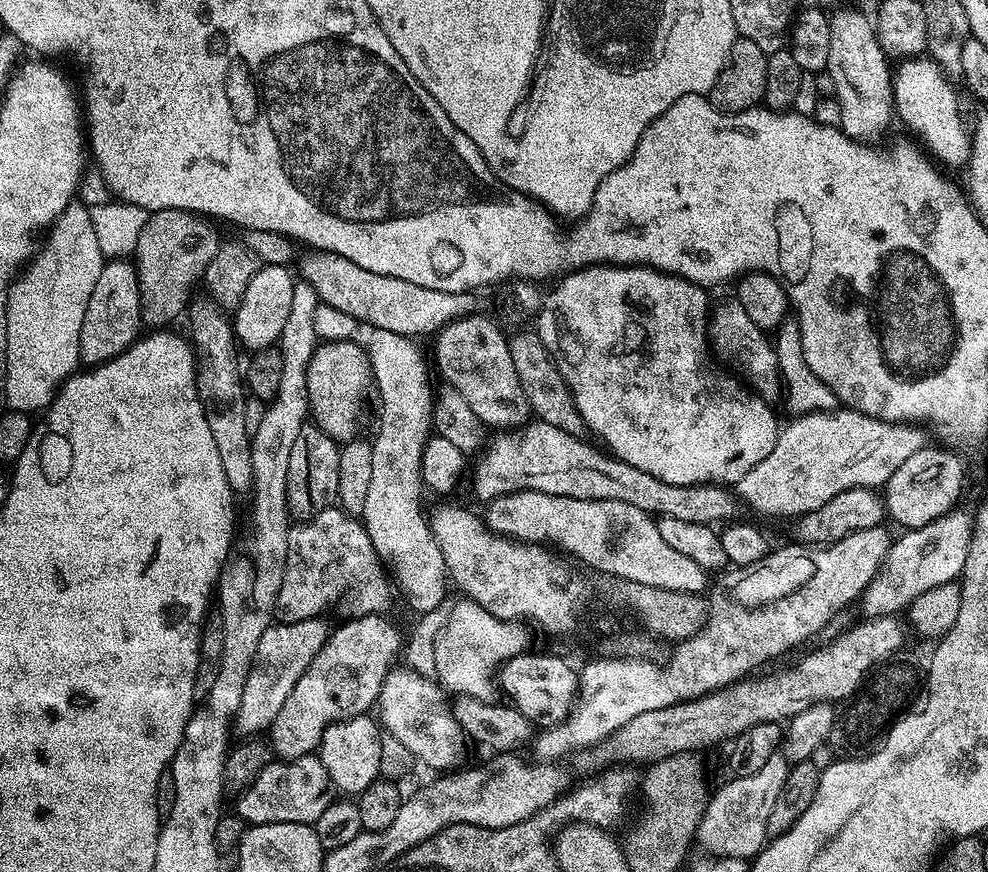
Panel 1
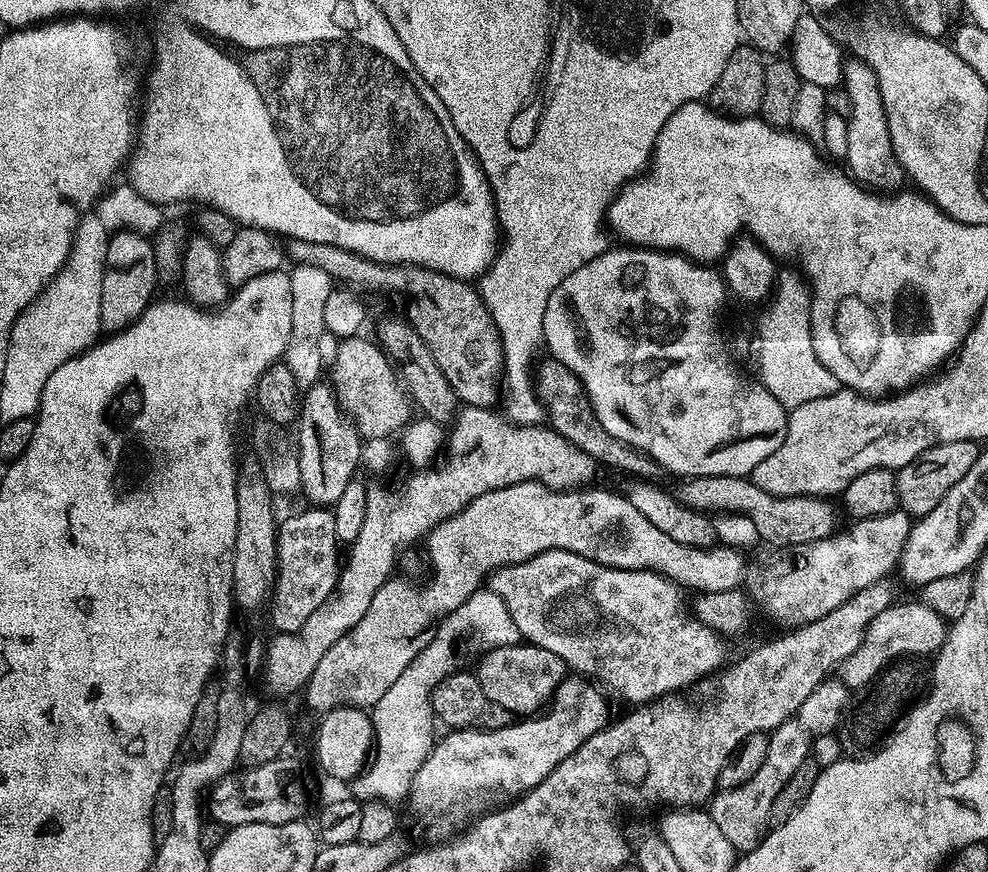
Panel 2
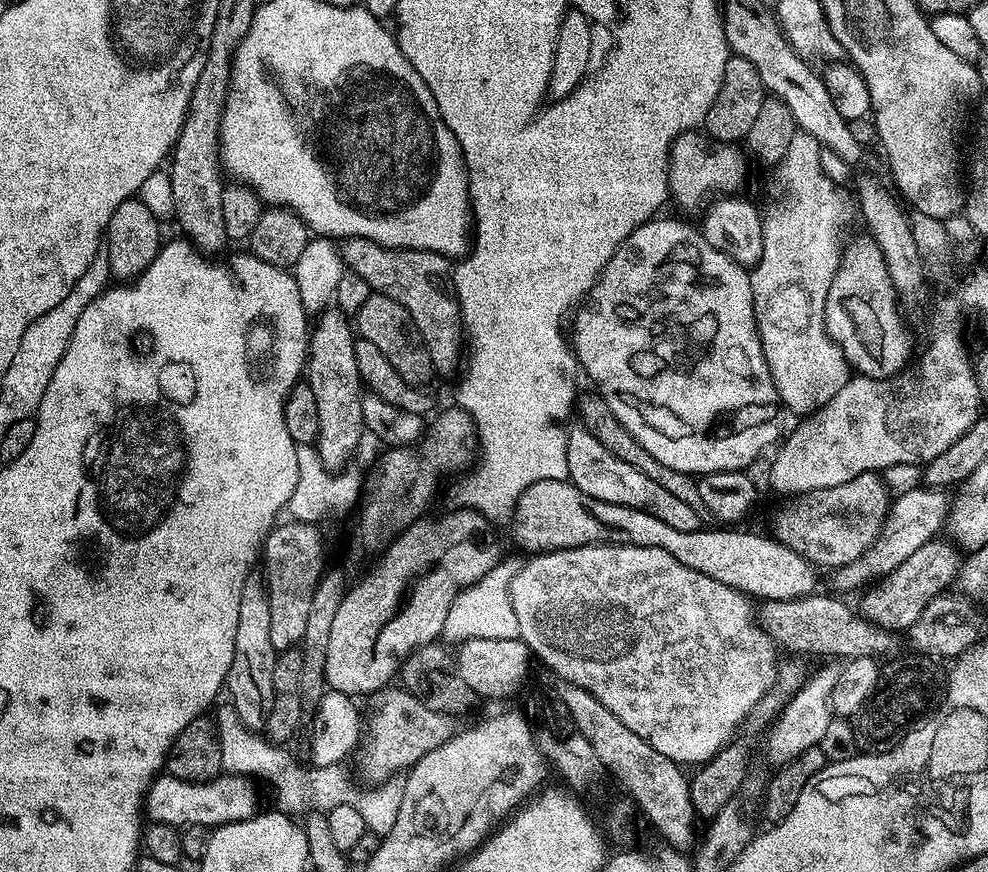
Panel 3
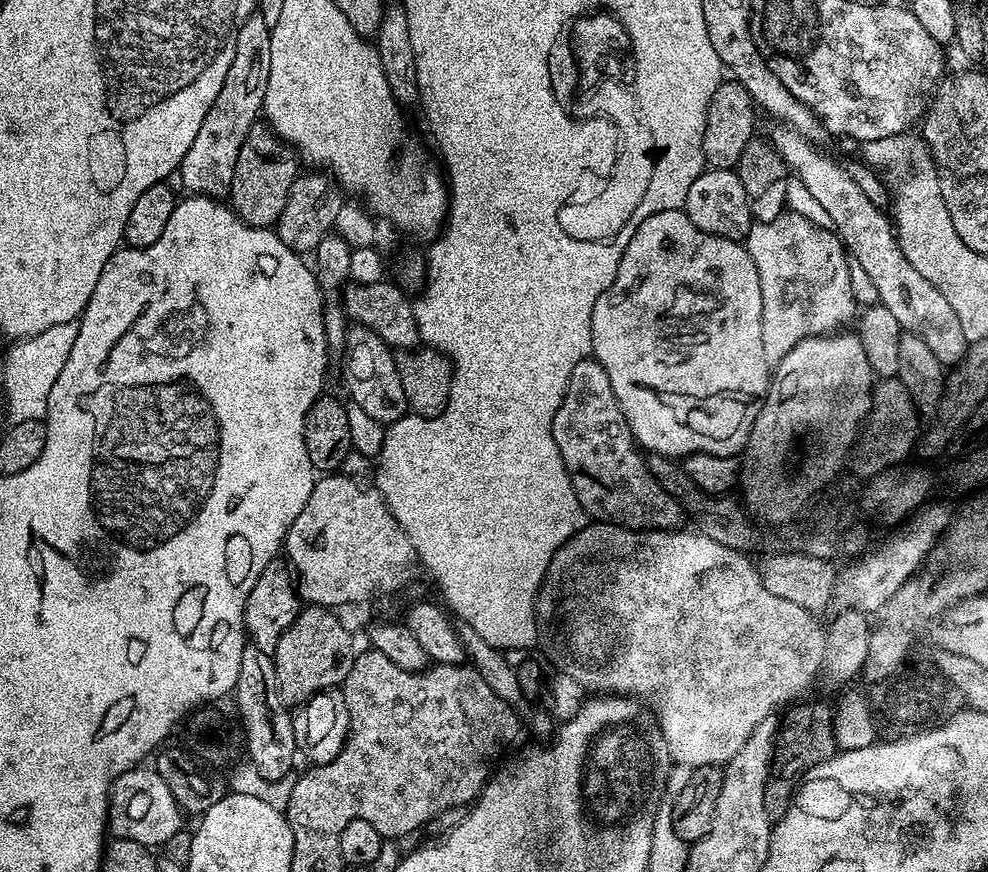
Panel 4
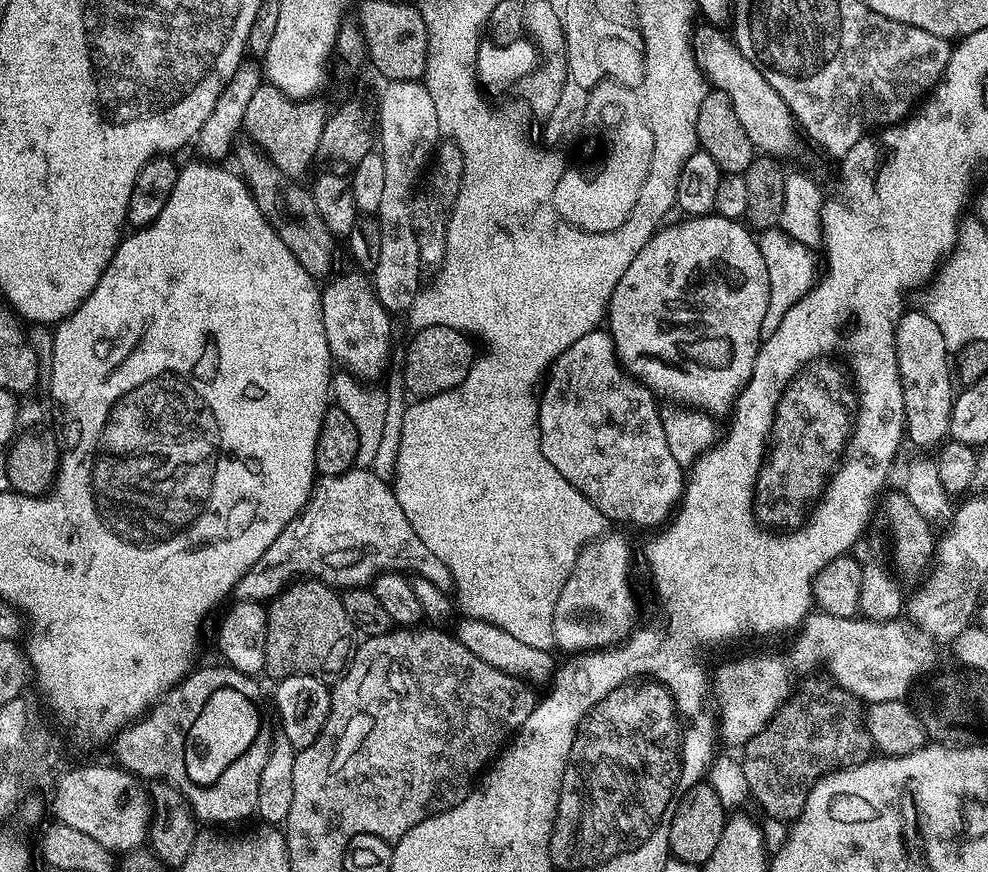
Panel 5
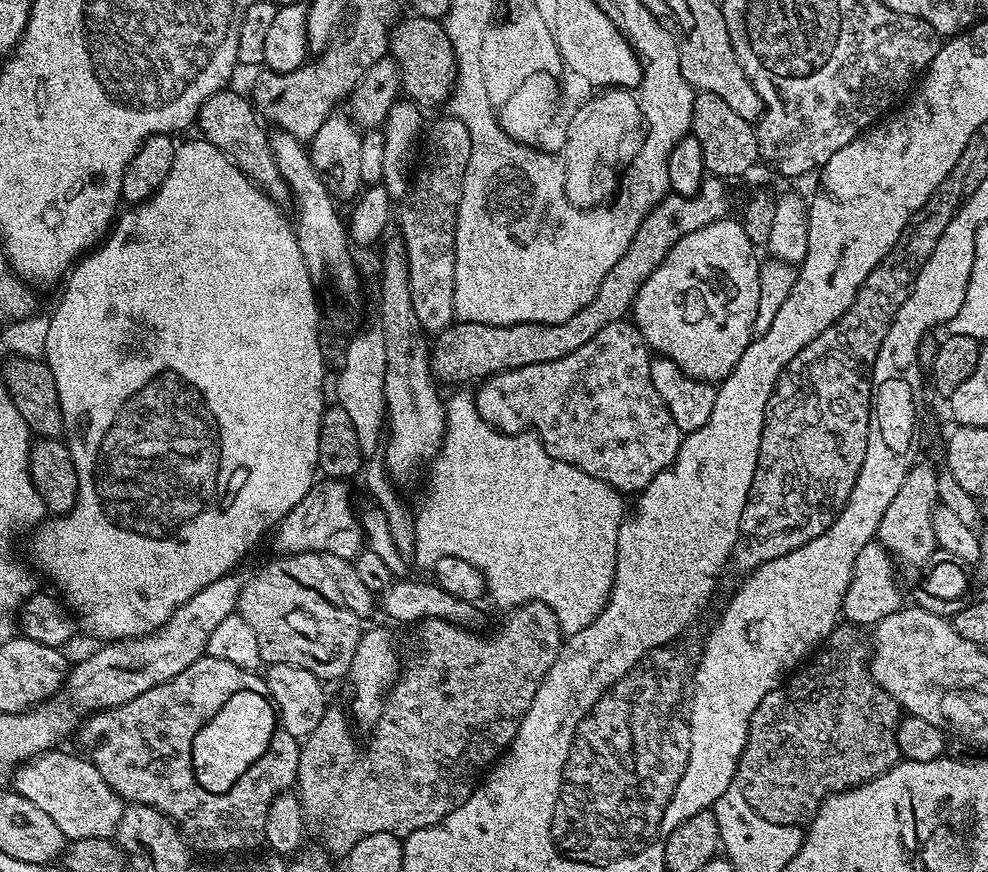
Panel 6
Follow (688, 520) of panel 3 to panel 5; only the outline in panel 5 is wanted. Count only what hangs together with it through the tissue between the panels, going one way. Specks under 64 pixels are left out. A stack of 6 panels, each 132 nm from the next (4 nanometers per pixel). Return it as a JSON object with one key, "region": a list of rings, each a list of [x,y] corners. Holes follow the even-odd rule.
{"region":[[[597,330],[590,334],[582,334],[582,338],[578,338],[578,342],[574,342],[574,346],[567,348],[566,351],[552,363],[551,369],[546,376],[546,383],[543,385],[539,397],[540,449],[542,450],[542,454],[546,454],[546,462],[550,462],[550,466],[554,466],[554,470],[558,470],[558,474],[562,474],[562,478],[566,478],[566,482],[570,482],[570,486],[577,488],[577,490],[604,515],[605,521],[612,522],[612,520],[617,520],[620,524],[633,524],[636,528],[657,527],[656,529],[659,529],[661,525],[675,513],[684,494],[684,485],[686,483],[685,469],[680,468],[678,462],[674,462],[674,457],[670,454],[670,446],[666,442],[664,416],[662,412],[656,409],[656,403],[658,403],[657,399],[643,384],[632,379],[624,369],[620,367],[620,362],[616,358],[616,347],[607,331]]]}

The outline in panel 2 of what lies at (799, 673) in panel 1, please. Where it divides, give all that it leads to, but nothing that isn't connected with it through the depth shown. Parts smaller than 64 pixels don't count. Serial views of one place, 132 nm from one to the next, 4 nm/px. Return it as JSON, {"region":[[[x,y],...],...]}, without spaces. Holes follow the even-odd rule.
{"region":[[[893,602],[888,609],[870,622],[861,644],[852,655],[845,658],[842,663],[842,678],[849,689],[859,690],[863,684],[870,681],[888,667],[893,660],[901,658],[928,658],[939,652],[948,638],[949,625],[944,617],[930,606],[913,602],[913,604],[900,604]]]}

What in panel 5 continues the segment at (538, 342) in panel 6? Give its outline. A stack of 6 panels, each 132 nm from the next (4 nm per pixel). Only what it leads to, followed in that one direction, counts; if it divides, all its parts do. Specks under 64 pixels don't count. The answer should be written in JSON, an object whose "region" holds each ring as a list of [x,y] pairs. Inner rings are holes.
{"region":[[[426,326],[415,329],[411,334],[413,335],[412,341],[409,342],[408,349],[404,352],[404,384],[408,387],[412,398],[437,396],[464,381],[474,359],[473,341],[465,333],[454,330],[450,326]]]}

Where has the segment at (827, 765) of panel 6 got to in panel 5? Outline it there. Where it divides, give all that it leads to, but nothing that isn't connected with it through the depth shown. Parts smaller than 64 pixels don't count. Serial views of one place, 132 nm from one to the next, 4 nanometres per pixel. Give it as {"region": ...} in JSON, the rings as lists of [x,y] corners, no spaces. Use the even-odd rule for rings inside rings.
{"region":[[[827,682],[828,684],[808,684],[804,689],[793,691],[780,709],[772,715],[770,723],[763,728],[762,731],[754,738],[748,740],[747,744],[743,745],[742,763],[746,776],[746,786],[749,787],[751,799],[756,799],[756,804],[765,812],[764,816],[767,819],[776,819],[783,822],[794,822],[802,814],[802,810],[806,806],[806,798],[810,794],[812,787],[818,783],[823,776],[829,776],[831,772],[839,772],[842,768],[853,768],[862,762],[866,762],[874,752],[872,740],[868,737],[868,732],[864,729],[864,713],[861,701],[857,700],[845,690],[837,686],[835,683]]]}

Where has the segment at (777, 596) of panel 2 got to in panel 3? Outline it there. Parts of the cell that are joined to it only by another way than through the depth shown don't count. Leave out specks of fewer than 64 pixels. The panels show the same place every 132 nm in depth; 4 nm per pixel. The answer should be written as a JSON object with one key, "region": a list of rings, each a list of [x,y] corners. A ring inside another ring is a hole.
{"region":[[[921,486],[896,496],[889,505],[889,514],[884,520],[884,531],[879,539],[868,548],[866,554],[846,567],[839,569],[838,584],[842,588],[854,588],[867,585],[872,580],[886,577],[900,566],[915,550],[919,550],[928,541],[935,539],[947,523],[950,511],[950,500],[943,489],[932,486]],[[868,581],[868,582],[867,582]]]}

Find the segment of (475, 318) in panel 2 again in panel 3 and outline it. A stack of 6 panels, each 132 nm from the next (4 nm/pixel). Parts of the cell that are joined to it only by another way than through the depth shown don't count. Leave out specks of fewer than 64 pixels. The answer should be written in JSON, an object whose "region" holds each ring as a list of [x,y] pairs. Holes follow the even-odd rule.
{"region":[[[357,236],[343,241],[342,255],[347,271],[360,276],[372,292],[386,294],[398,306],[406,306],[414,318],[414,326],[418,326],[418,334],[426,342],[437,373],[454,371],[456,363],[458,368],[462,360],[462,325],[458,305],[450,291],[449,257],[430,250],[387,248],[370,238]]]}

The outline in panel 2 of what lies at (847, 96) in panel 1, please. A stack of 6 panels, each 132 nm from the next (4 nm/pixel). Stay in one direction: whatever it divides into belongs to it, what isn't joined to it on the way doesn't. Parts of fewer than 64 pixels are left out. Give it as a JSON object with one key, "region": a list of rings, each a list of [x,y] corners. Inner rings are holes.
{"region":[[[853,59],[847,63],[843,70],[844,81],[843,89],[848,90],[848,104],[852,107],[852,117],[848,120],[848,133],[844,136],[844,156],[848,159],[848,168],[851,179],[865,189],[871,190],[873,193],[892,192],[888,194],[896,194],[901,191],[899,189],[906,184],[904,175],[904,167],[898,162],[898,158],[892,149],[890,142],[890,128],[886,126],[886,112],[882,106],[882,96],[876,85],[876,76],[863,64],[862,61]]]}

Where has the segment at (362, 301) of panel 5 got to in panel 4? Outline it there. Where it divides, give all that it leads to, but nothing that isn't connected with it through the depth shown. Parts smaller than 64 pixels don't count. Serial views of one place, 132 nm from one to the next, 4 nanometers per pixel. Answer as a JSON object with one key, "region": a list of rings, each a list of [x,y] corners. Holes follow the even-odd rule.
{"region":[[[357,324],[351,325],[347,332],[342,358],[346,360],[342,376],[351,403],[360,406],[364,413],[383,426],[392,424],[407,415],[408,399],[405,397],[405,391],[402,390],[395,353],[378,335],[369,328]]]}

